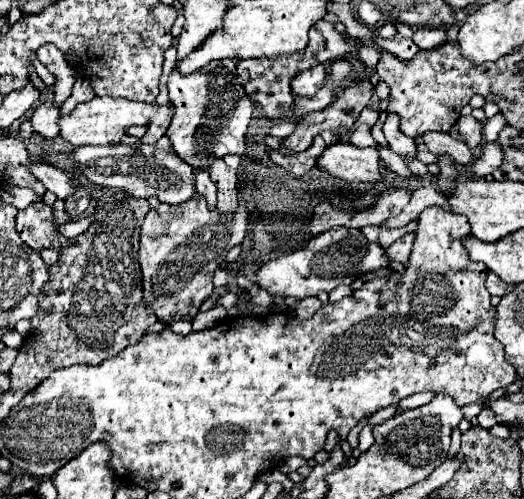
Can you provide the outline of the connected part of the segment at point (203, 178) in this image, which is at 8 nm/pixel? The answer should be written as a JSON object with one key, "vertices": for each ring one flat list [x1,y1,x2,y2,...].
{"vertices":[[198,168,194,170,194,173,197,193,203,194,209,208,215,208,217,206,217,189,210,179,209,170]]}

